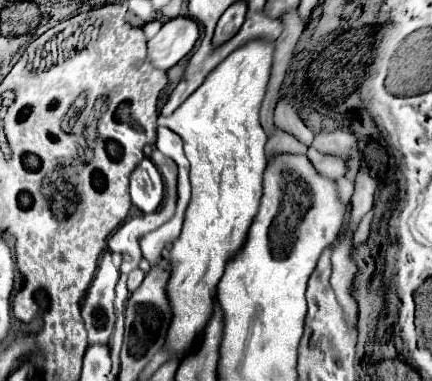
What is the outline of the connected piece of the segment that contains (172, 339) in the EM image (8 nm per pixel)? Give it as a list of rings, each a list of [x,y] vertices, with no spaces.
[[[250,39],[248,45],[244,43],[242,47],[238,47],[236,51],[232,51],[208,77],[206,81],[172,113],[170,116],[159,115],[157,119],[158,126],[168,127],[172,129],[174,133],[178,133],[184,141],[184,153],[190,161],[190,181],[192,181],[192,201],[186,209],[186,219],[184,219],[184,227],[182,227],[182,233],[180,237],[174,241],[172,249],[164,253],[164,257],[168,257],[172,261],[172,277],[168,281],[168,295],[172,299],[172,311],[174,311],[174,319],[172,319],[172,325],[168,329],[168,335],[166,335],[166,347],[180,353],[180,351],[188,351],[196,341],[198,337],[202,335],[204,331],[204,325],[208,323],[210,315],[212,315],[212,299],[216,295],[216,285],[224,273],[224,265],[226,261],[238,251],[238,247],[242,247],[244,239],[246,239],[246,233],[248,233],[248,227],[252,223],[252,219],[256,217],[256,211],[258,211],[258,203],[260,203],[260,197],[262,197],[262,173],[264,173],[264,167],[266,167],[266,155],[264,155],[264,145],[266,145],[266,133],[264,129],[260,127],[260,121],[258,121],[258,113],[260,113],[260,105],[262,105],[262,99],[264,99],[264,93],[266,93],[266,85],[268,85],[268,79],[270,79],[270,69],[272,69],[272,57],[274,57],[274,49],[276,49],[276,43],[274,41],[266,41],[266,39]]]

